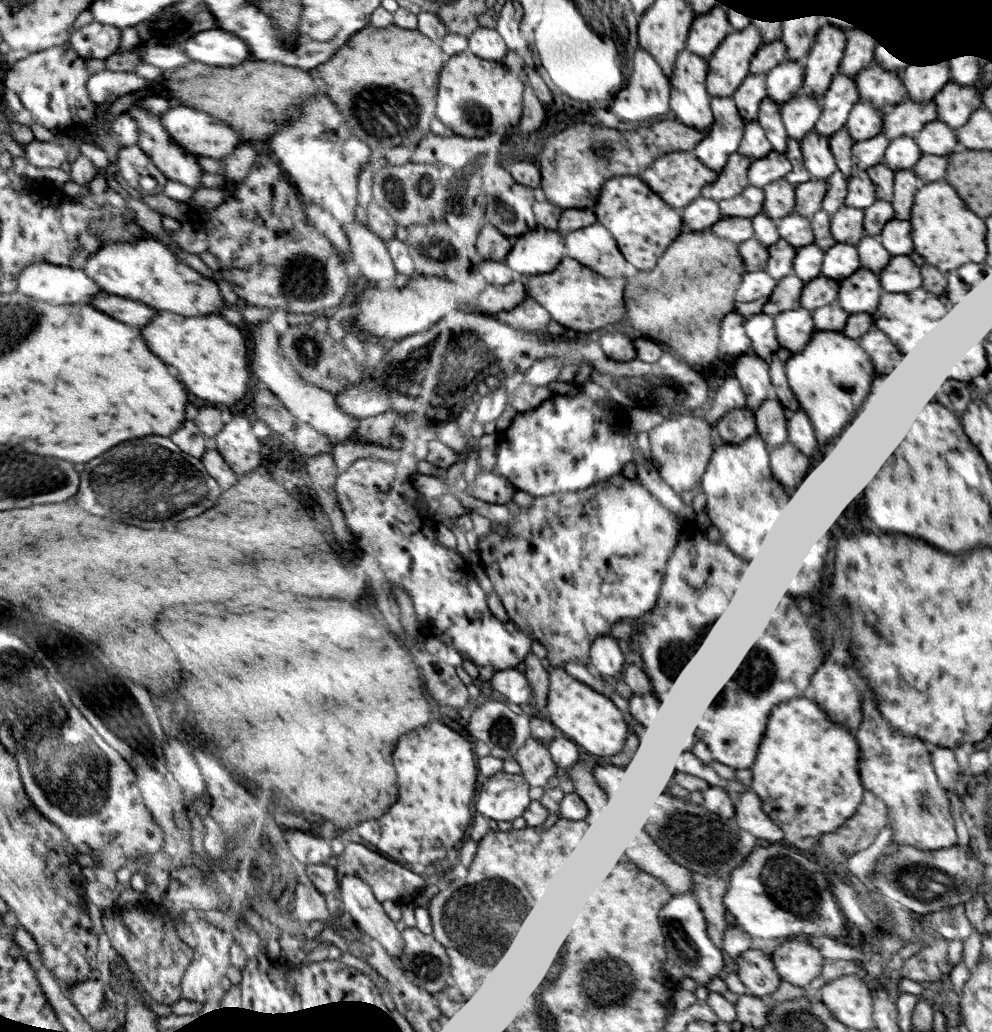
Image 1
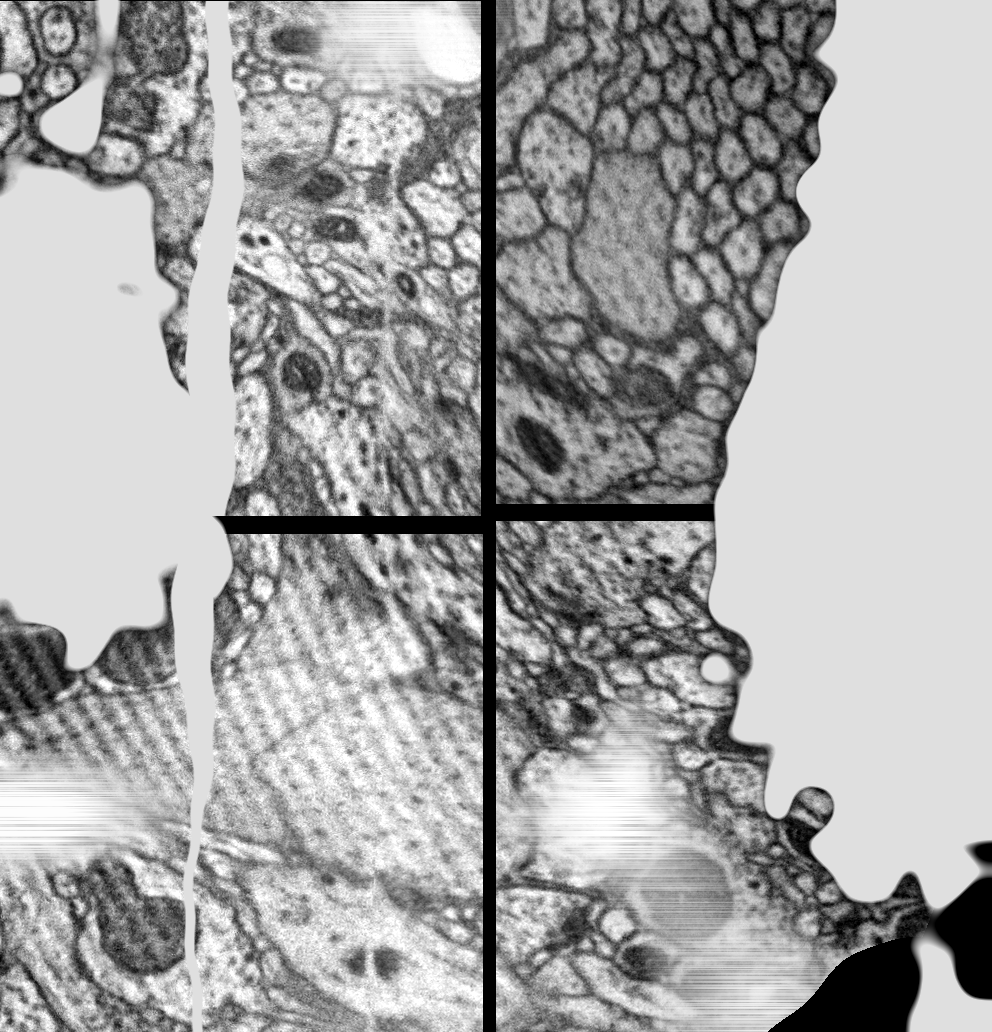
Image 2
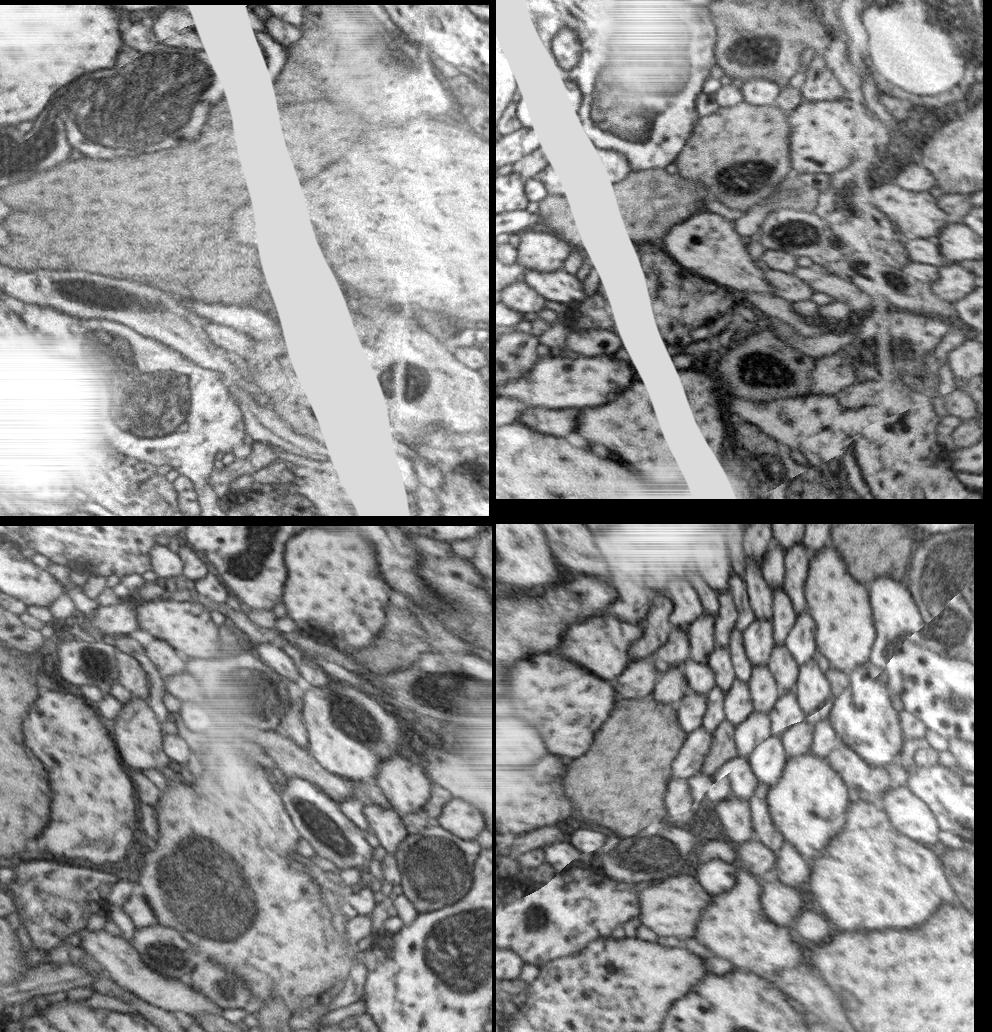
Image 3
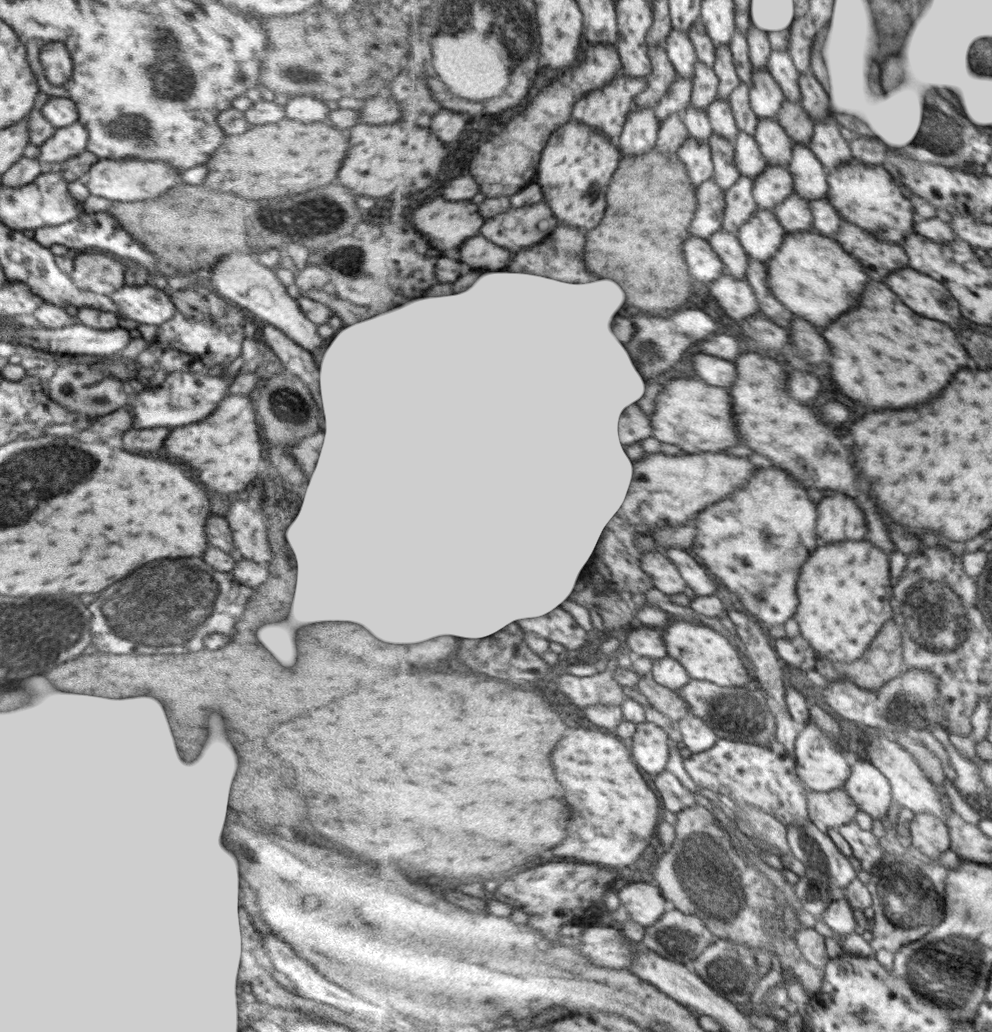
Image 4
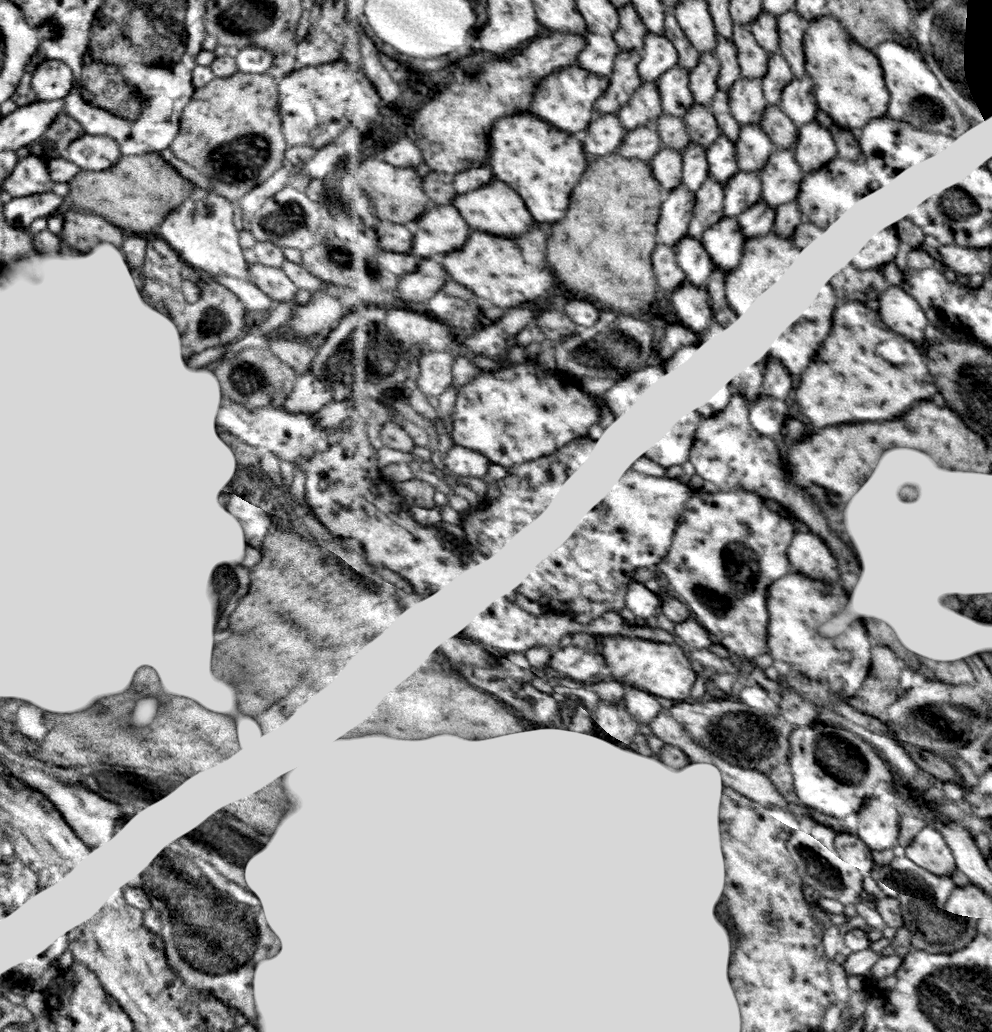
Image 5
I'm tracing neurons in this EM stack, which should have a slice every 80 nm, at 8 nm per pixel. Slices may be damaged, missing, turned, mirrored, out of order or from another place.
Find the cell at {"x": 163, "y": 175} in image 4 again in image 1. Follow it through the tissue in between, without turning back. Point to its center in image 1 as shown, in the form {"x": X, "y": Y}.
{"x": 211, "y": 47}

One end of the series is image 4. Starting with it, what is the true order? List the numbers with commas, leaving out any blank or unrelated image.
4, 2, 3, 5, 1

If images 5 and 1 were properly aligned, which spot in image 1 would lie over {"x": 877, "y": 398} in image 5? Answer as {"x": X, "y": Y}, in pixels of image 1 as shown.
{"x": 945, "y": 518}

